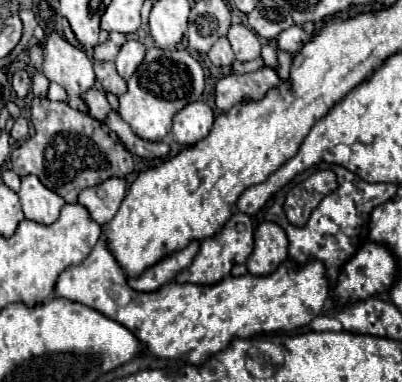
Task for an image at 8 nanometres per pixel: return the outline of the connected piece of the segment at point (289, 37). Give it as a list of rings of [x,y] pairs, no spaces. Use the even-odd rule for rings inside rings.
[[[293,24],[293,26],[287,28],[285,32],[281,32],[281,36],[277,38],[277,48],[295,54],[295,52],[299,52],[311,38],[313,38],[311,32],[305,32],[301,26]]]

